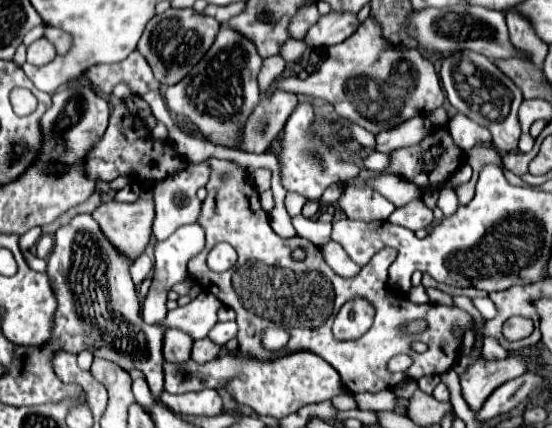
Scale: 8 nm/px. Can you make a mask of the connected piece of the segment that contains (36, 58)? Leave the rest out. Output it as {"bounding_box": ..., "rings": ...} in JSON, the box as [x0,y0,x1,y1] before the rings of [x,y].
{"bounding_box":[28,37,56,67],"rings":[[[40,37],[32,45],[28,45],[28,63],[32,63],[32,65],[38,65],[38,67],[48,65],[54,57],[56,57],[54,45],[44,37]]]}

